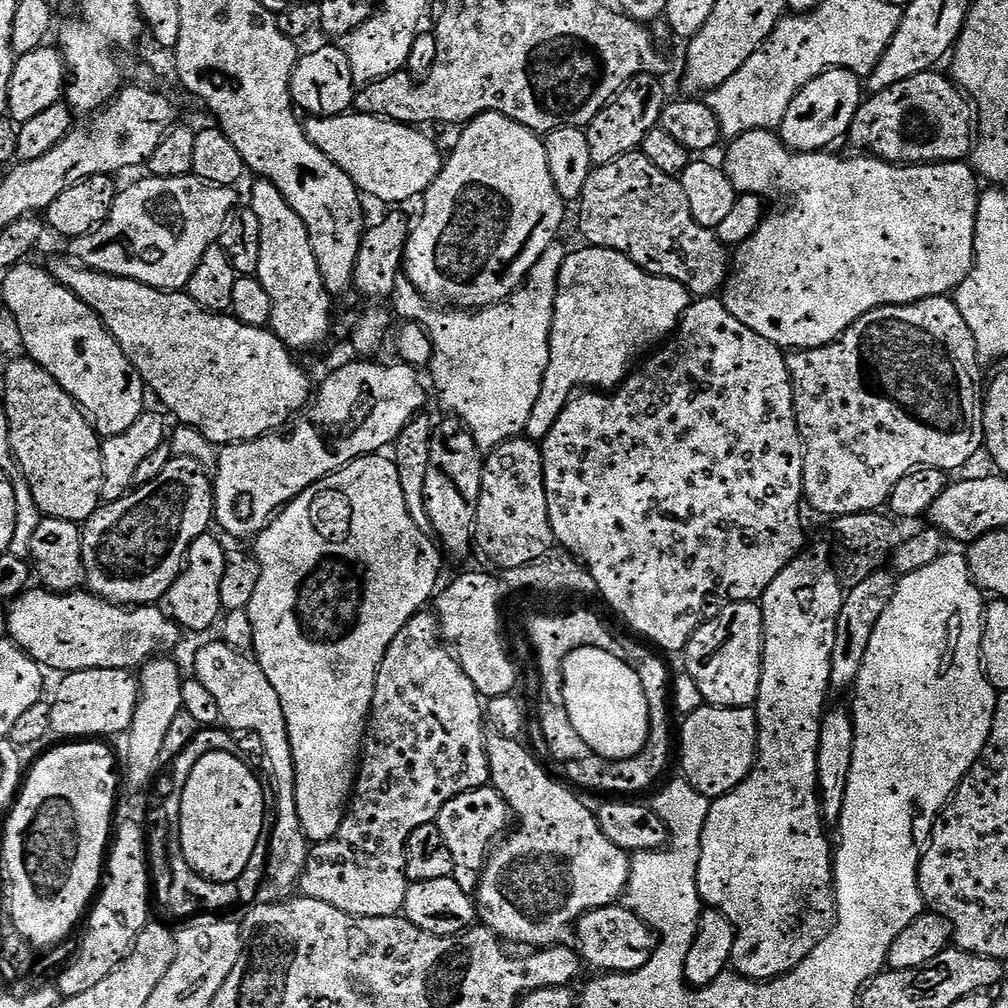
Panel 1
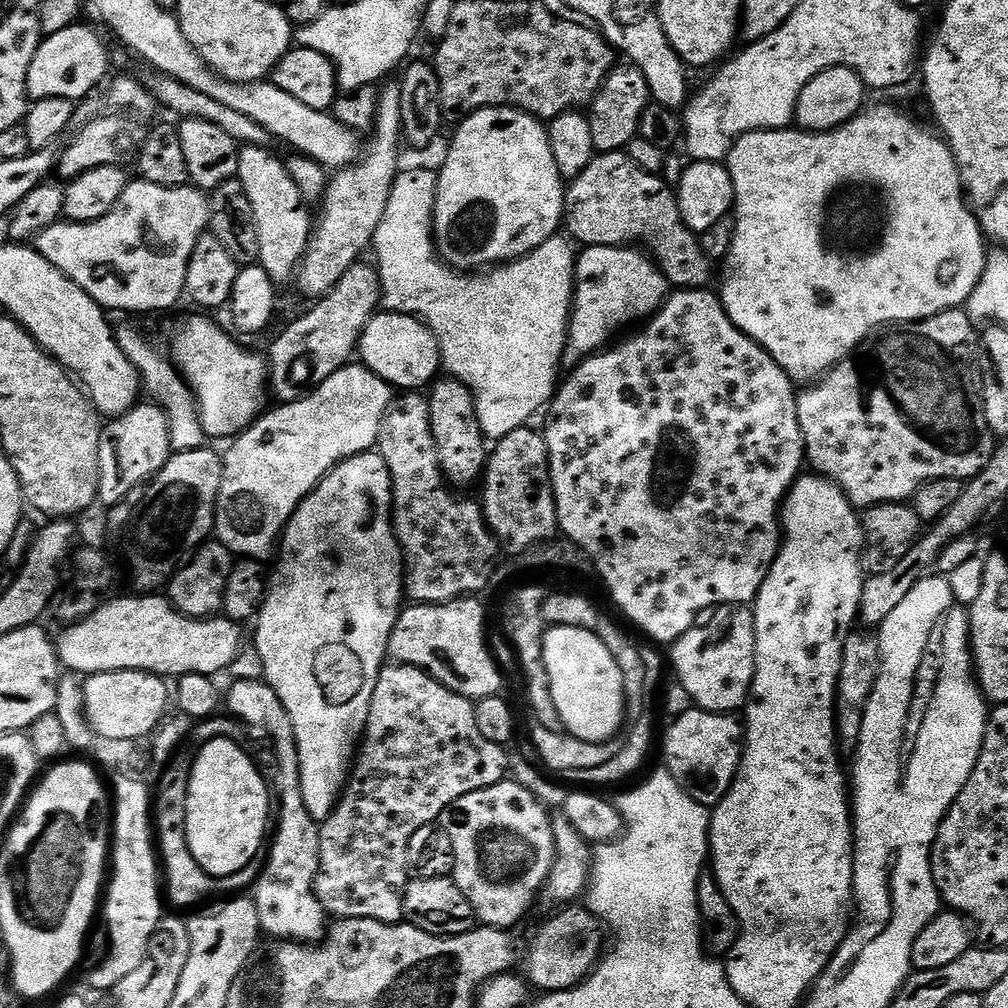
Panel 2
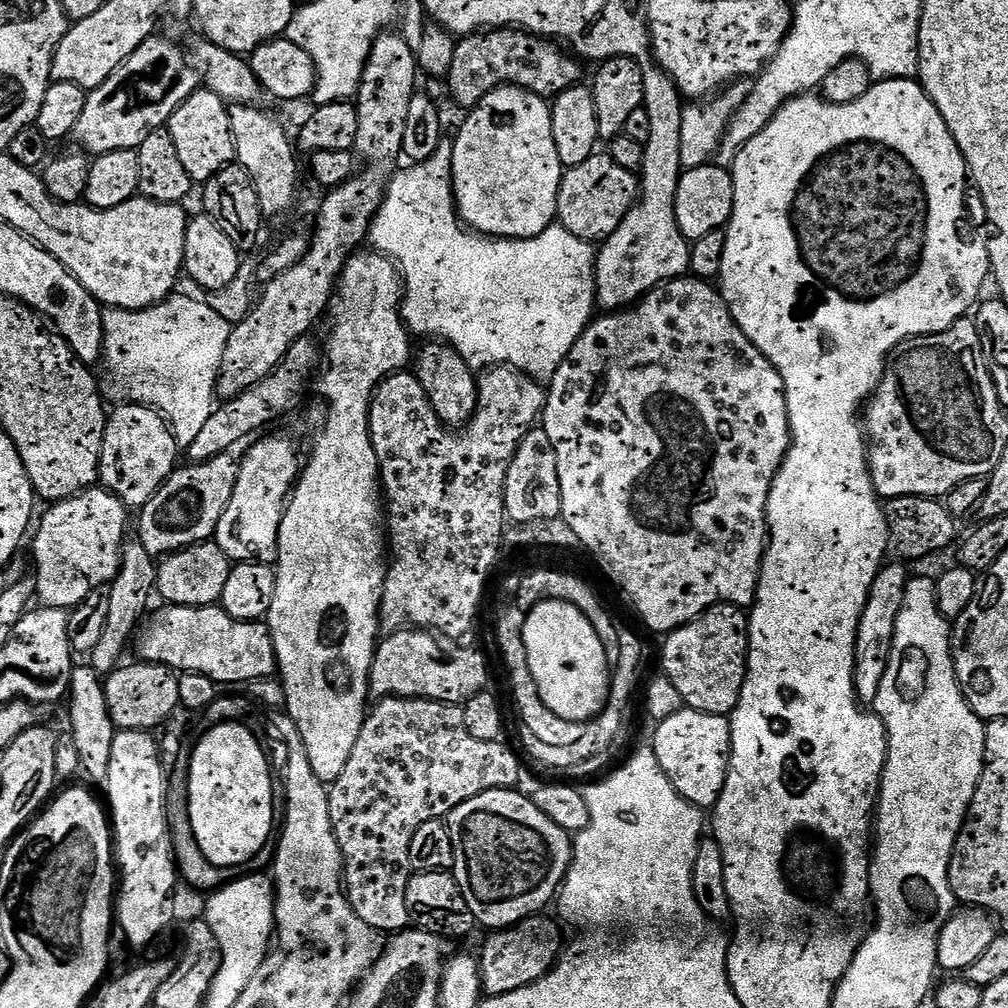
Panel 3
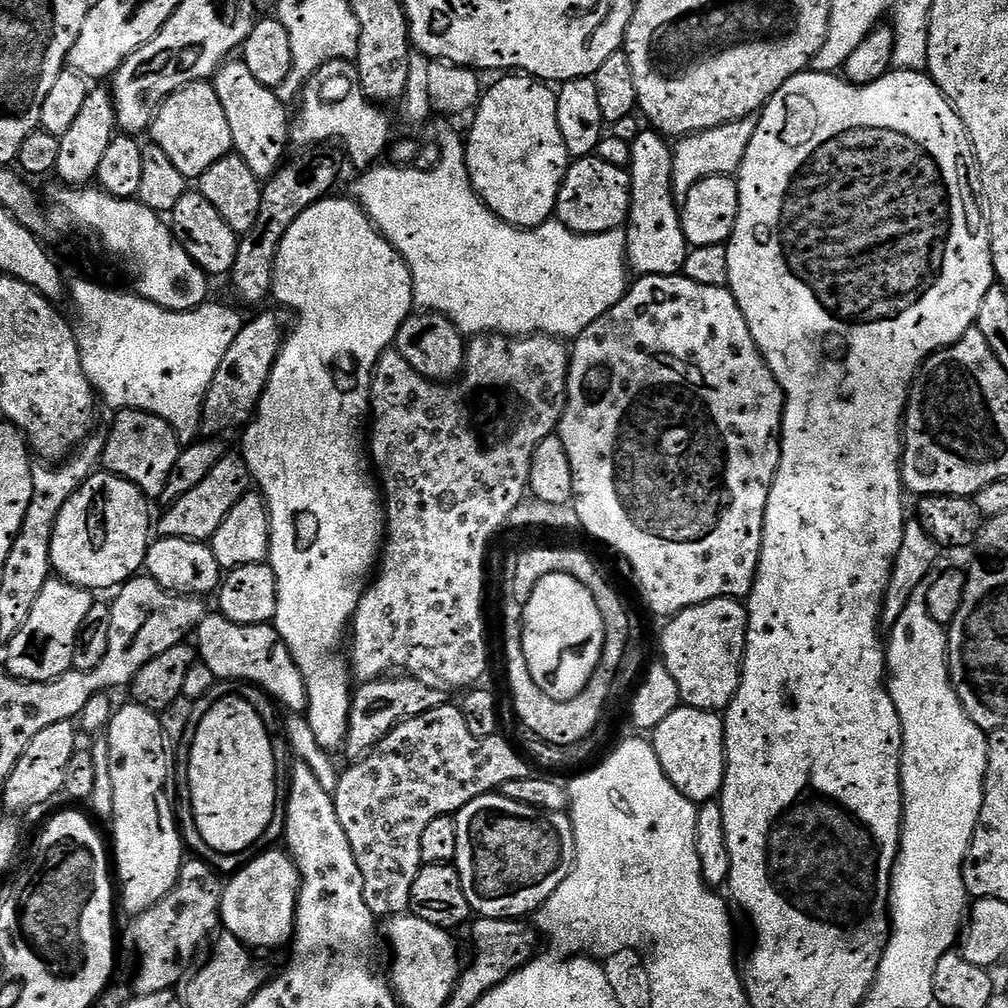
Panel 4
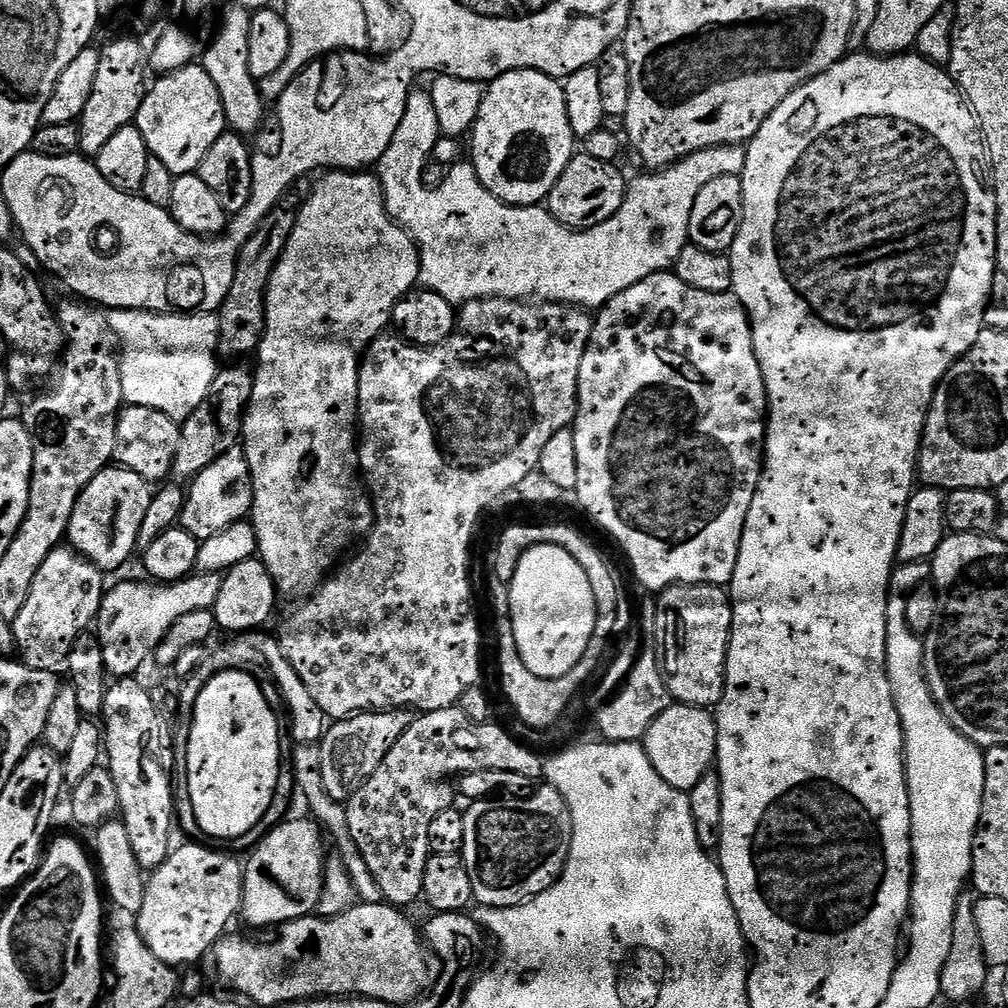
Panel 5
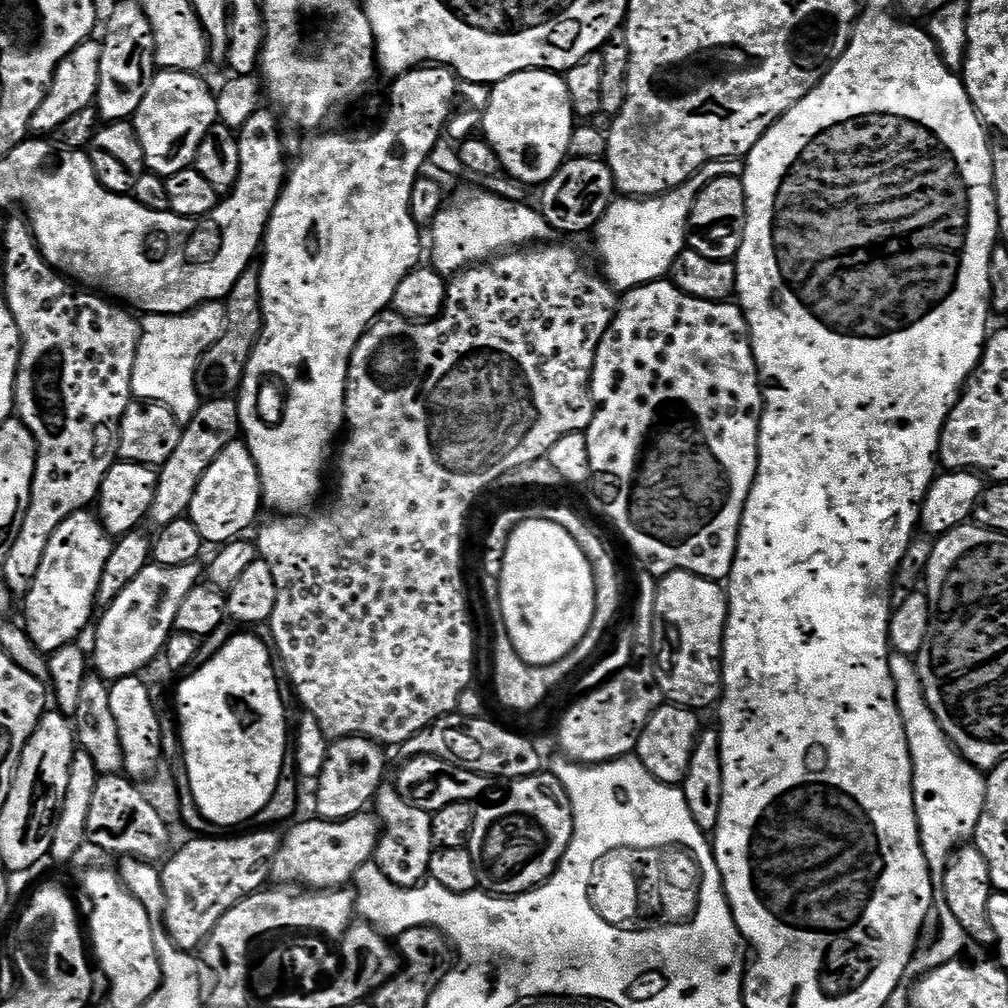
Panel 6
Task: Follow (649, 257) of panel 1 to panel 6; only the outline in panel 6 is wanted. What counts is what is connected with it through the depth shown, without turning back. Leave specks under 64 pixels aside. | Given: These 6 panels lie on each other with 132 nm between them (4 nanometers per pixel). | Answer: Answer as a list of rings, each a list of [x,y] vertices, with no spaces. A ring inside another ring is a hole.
[[[590,158],[565,160],[554,174],[554,178],[550,178],[543,184],[541,192],[544,193],[540,196],[538,210],[556,234],[559,232],[591,233],[617,195],[616,183],[607,163],[604,160]]]

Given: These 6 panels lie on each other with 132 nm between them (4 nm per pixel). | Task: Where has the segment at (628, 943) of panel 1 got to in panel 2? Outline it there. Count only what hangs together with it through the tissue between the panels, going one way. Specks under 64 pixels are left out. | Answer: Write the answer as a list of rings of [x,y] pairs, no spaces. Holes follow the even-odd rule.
[[[564,906],[557,912],[560,913],[550,917],[533,934],[532,945],[528,952],[526,948],[526,959],[522,964],[522,972],[529,985],[533,989],[541,988],[539,991],[544,994],[564,992],[588,979],[601,959],[600,947],[604,944],[605,929],[598,917],[589,912],[587,907]]]

